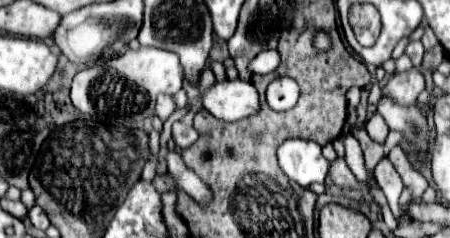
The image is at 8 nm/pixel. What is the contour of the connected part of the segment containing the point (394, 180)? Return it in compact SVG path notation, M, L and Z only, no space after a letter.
M384 156L384 158L378 162L374 176L376 176L376 180L378 180L380 188L384 190L386 198L388 198L388 204L390 204L390 208L392 208L392 212L394 212L394 216L398 218L398 216L400 216L398 196L400 196L400 192L402 192L402 188L404 188L404 184L402 184L402 178L398 176L398 172L394 170L392 162L388 160L388 156Z

